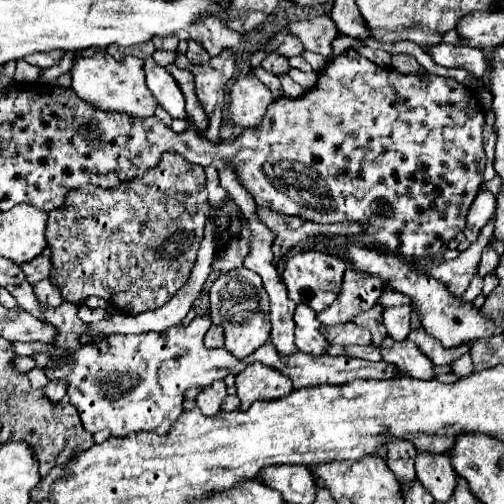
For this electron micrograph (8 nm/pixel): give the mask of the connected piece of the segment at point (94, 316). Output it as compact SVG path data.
M80 306L80 320L84 320L86 324L100 322L100 320L104 320L104 316L106 316L106 310L104 310L104 308L88 308L88 306Z

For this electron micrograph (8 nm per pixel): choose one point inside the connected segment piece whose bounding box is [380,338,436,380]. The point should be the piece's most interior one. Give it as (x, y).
(405, 355)

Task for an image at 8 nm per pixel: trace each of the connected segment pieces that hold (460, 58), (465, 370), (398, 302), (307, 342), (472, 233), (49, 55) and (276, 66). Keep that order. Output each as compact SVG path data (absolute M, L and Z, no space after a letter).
M442 42L440 46L432 46L432 50L428 54L440 66L462 68L478 78L484 76L490 68L486 54L480 48L472 48L472 46L452 46L452 44Z
M464 354L464 356L460 356L458 360L454 360L454 362L452 362L452 370L454 370L458 376L468 376L468 374L472 374L470 354Z
M388 286L384 288L382 296L378 298L378 304L384 306L384 308L390 308L390 306L402 306L402 304L408 304L408 302L412 302L412 300L406 298L406 294L402 294L402 292L394 290L394 288L388 288Z
M296 306L294 314L296 322L296 346L300 352L306 354L326 354L330 342L320 334L320 322L316 318L314 310L308 310L308 306Z
M480 190L476 200L472 202L468 222L464 228L468 242L474 242L478 238L480 230L494 218L494 214L496 214L496 196L490 190Z
M44 52L44 54L30 54L24 60L38 66L38 68L50 68L50 66L56 66L62 60L62 56L64 54L60 54L60 52Z
M272 52L272 54L262 62L262 68L268 70L268 72L272 72L272 74L276 74L276 76L280 76L280 74L288 74L290 64L288 64L288 58L278 56L276 52Z

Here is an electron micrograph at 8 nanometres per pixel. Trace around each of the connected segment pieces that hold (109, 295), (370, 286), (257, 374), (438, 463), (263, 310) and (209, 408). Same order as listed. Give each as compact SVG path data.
M166 152L158 166L142 176L120 182L116 188L80 186L70 190L64 204L54 208L48 218L48 246L52 248L50 278L60 286L62 298L68 302L84 302L88 296L98 296L124 314L142 314L164 306L188 280L194 268L204 226L210 214L206 174L202 166L186 162L176 152Z
M348 268L336 302L332 302L332 306L328 306L328 310L322 310L318 314L318 318L324 326L352 322L358 314L366 312L368 308L372 308L376 304L380 290L382 290L380 276Z
M252 362L236 376L238 396L242 400L240 410L248 410L256 400L276 400L294 390L292 382L272 366Z
M418 454L416 476L438 502L448 502L458 482L458 474L450 464L450 456L446 454L442 454L440 458L428 458L424 454Z
M240 268L222 274L210 288L210 316L214 324L224 328L224 348L234 354L238 360L248 358L254 350L266 344L270 326L268 326L268 308L270 300L262 286L262 280L256 272Z
M214 382L212 386L206 386L200 394L198 394L198 398L196 398L196 402L198 402L198 408L204 412L204 416L210 416L210 418L214 418L222 408L222 402L224 402L224 398L228 396L228 392L226 392L226 384L224 382Z

